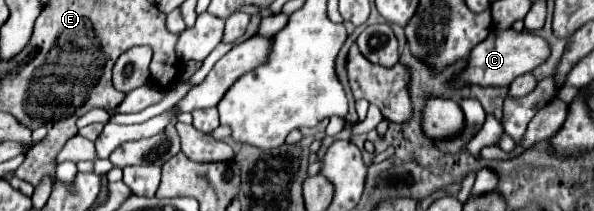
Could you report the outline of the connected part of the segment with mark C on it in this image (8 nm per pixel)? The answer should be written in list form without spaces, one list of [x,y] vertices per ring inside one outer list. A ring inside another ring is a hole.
[[[496,29],[492,31],[480,45],[472,49],[472,55],[468,59],[468,69],[460,77],[458,85],[510,85],[516,77],[526,75],[534,71],[538,65],[542,65],[550,57],[550,45],[544,37],[536,33],[516,33],[514,29]]]

